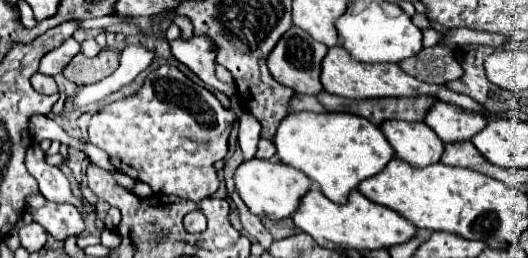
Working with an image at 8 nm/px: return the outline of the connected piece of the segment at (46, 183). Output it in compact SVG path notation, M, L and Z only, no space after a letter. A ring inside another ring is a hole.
M33 144L27 150L27 170L31 172L31 176L39 182L39 190L41 194L49 200L49 202L69 202L73 204L81 214L85 212L95 212L95 204L85 206L83 200L77 200L69 188L69 180L65 178L65 174L57 168L57 166L49 166L45 164L45 154L41 152L39 144Z

